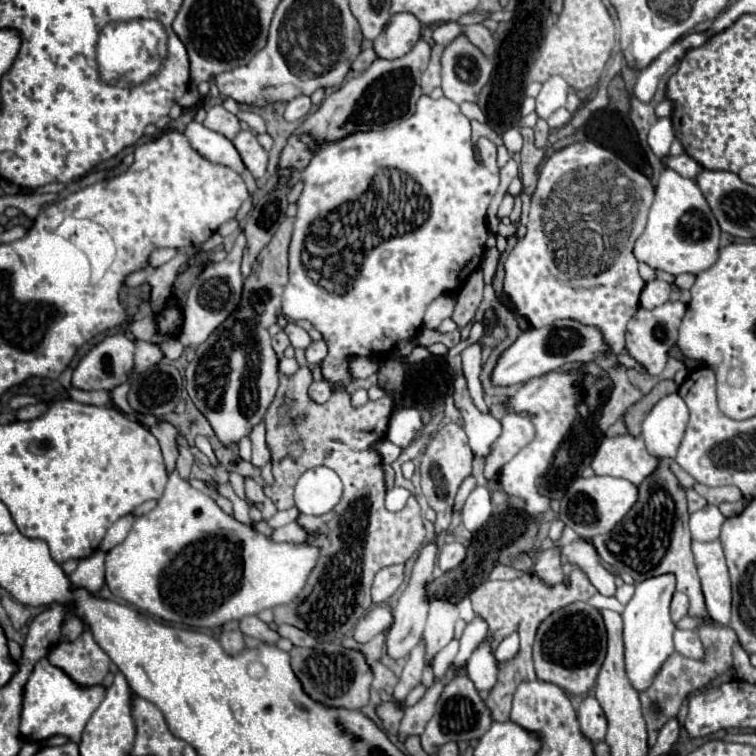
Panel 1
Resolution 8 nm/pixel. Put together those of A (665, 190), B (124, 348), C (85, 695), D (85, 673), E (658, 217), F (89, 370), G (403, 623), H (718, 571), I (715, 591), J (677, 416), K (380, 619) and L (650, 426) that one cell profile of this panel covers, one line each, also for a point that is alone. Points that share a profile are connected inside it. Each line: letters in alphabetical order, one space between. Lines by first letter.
A E
B F
C
D
G
H I
J L
K

